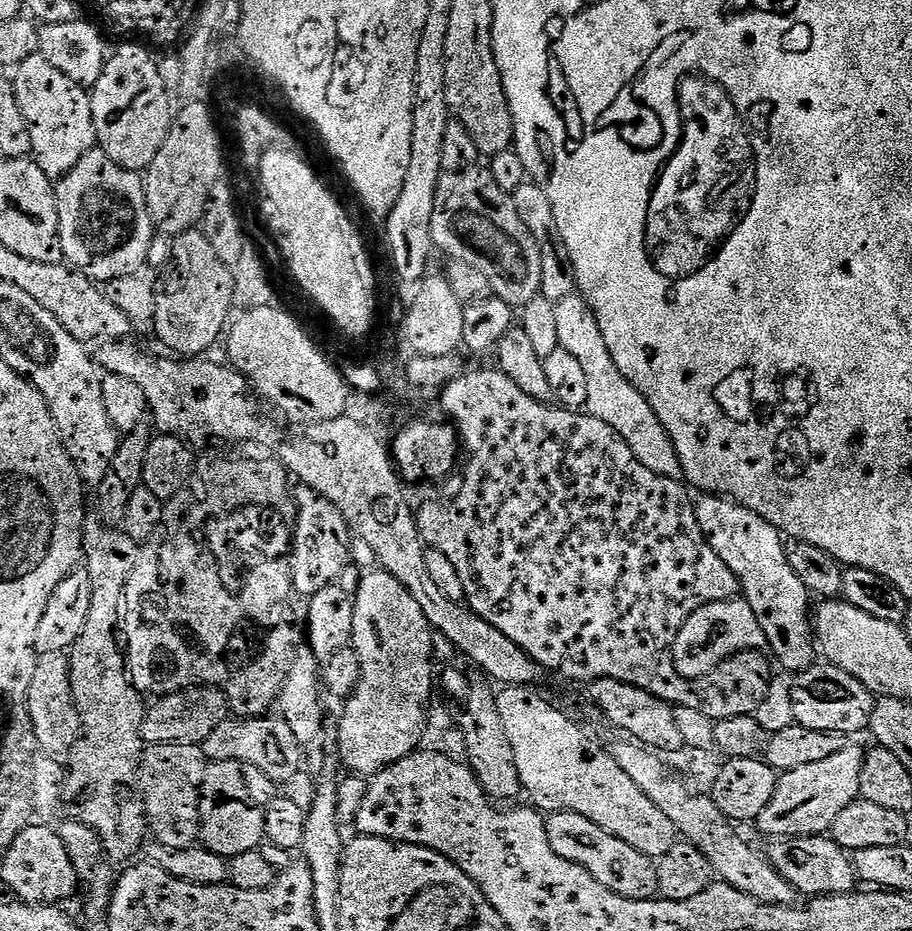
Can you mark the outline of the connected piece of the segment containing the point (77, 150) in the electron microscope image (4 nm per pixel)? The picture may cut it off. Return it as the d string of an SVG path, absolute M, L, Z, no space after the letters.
M42 55L26 58L14 69L14 104L19 119L28 123L28 140L32 143L31 155L37 166L50 178L63 177L85 152L93 151L97 143L92 128L92 113L85 105L90 96L79 83L70 79L58 66L51 65Z

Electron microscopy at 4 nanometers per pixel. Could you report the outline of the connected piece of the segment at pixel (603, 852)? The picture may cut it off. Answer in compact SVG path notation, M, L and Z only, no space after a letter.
M552 810L552 813L547 813L544 829L550 846L557 854L582 866L598 883L606 886L614 894L631 900L651 900L659 893L660 883L653 857L622 842L622 838L598 827L585 816L580 816L577 812Z

